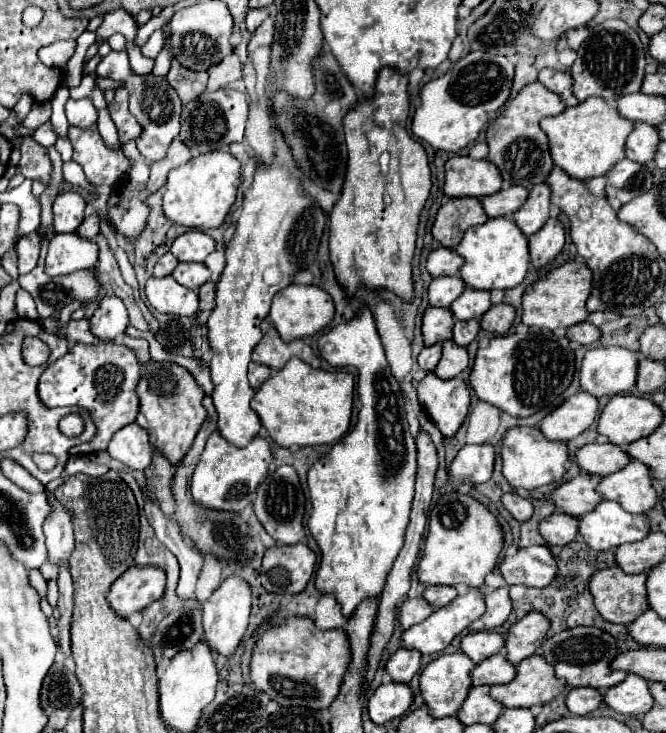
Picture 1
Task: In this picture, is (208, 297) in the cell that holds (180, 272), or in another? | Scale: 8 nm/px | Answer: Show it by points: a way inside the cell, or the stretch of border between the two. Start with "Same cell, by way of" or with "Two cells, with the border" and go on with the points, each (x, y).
Two cells, with the border (197, 290), (202, 285), (204, 285), (204, 283), (207, 283), (209, 280), (211, 280)

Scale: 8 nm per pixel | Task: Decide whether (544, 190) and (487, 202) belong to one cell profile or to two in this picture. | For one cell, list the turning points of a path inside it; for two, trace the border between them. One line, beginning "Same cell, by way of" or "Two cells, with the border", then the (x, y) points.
Two cells, with the border (511, 217), (514, 211), (517, 211), (518, 209), (522, 208), (522, 205), (524, 205), (526, 199), (528, 199), (529, 192)

